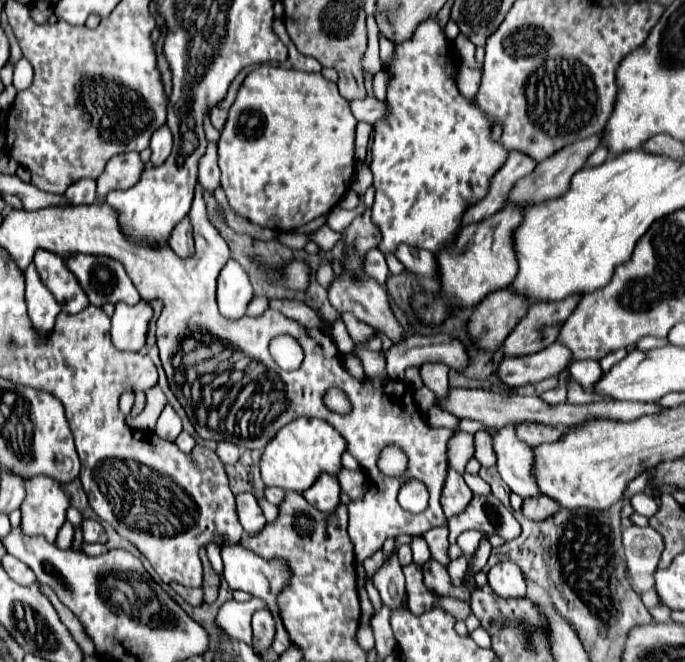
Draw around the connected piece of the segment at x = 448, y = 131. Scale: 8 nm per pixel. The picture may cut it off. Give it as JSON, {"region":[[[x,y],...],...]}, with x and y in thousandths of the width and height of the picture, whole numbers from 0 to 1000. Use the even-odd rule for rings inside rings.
{"region":[[[636,24],[622,27],[604,45],[599,60],[575,69],[575,88],[564,109],[569,112],[564,133],[564,178],[546,187],[543,205],[543,242],[540,257],[546,266],[549,302],[543,311],[543,335],[558,353],[555,378],[575,384],[581,369],[599,369],[607,375],[645,381],[666,356],[674,341],[674,323],[683,311],[701,305],[712,287],[718,266],[736,251],[742,227],[718,211],[718,184],[709,169],[669,139],[666,103],[672,100],[660,63],[651,57],[648,42]]]}

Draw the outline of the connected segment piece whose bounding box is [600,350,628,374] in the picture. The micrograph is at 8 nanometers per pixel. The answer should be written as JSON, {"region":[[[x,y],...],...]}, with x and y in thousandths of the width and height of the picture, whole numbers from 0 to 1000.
{"region":[[[899,529],[896,535],[888,535],[885,541],[879,541],[879,544],[876,544],[876,556],[879,556],[879,562],[885,565],[885,562],[888,562],[899,547],[905,547],[914,535],[917,535],[914,529]]]}

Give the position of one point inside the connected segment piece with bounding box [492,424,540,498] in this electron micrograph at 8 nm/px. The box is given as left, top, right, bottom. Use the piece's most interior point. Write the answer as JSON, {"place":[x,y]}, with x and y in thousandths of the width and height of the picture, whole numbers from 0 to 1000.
{"place":[749,698]}

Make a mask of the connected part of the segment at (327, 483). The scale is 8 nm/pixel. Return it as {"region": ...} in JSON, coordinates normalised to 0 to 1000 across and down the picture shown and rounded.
{"region":[[[467,716],[467,722],[447,743],[447,755],[470,773],[488,773],[496,761],[496,728],[488,716]]]}

